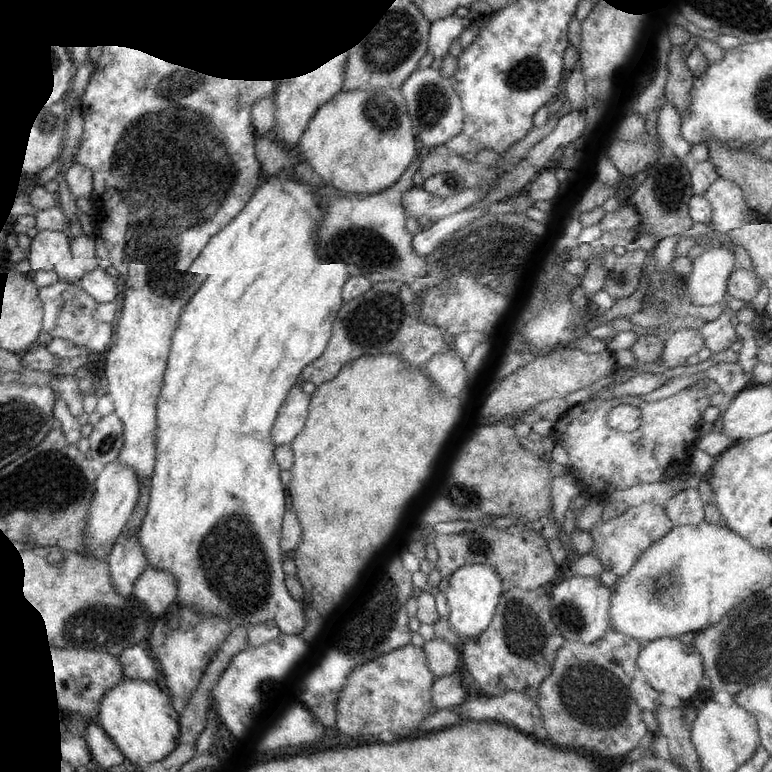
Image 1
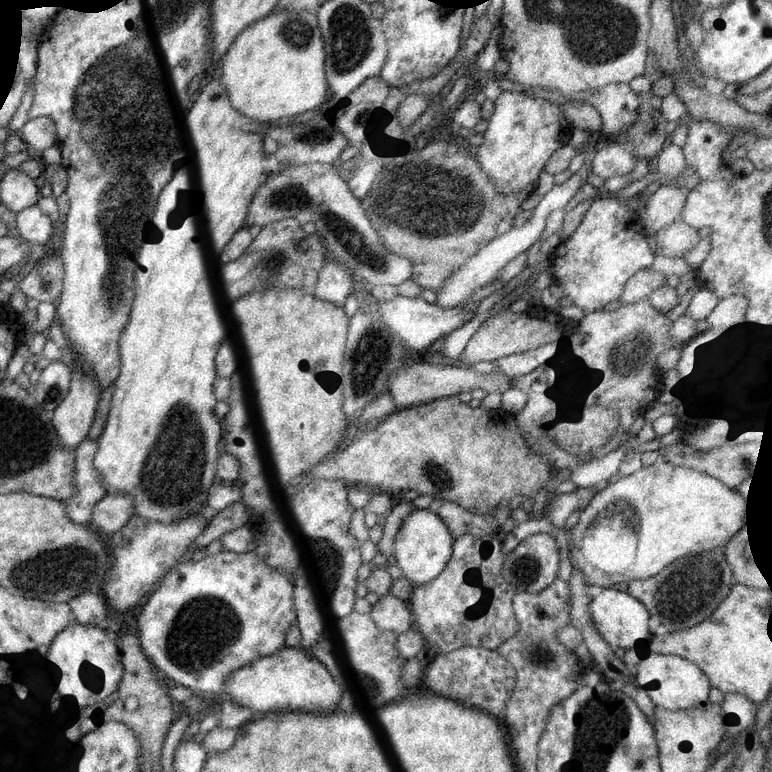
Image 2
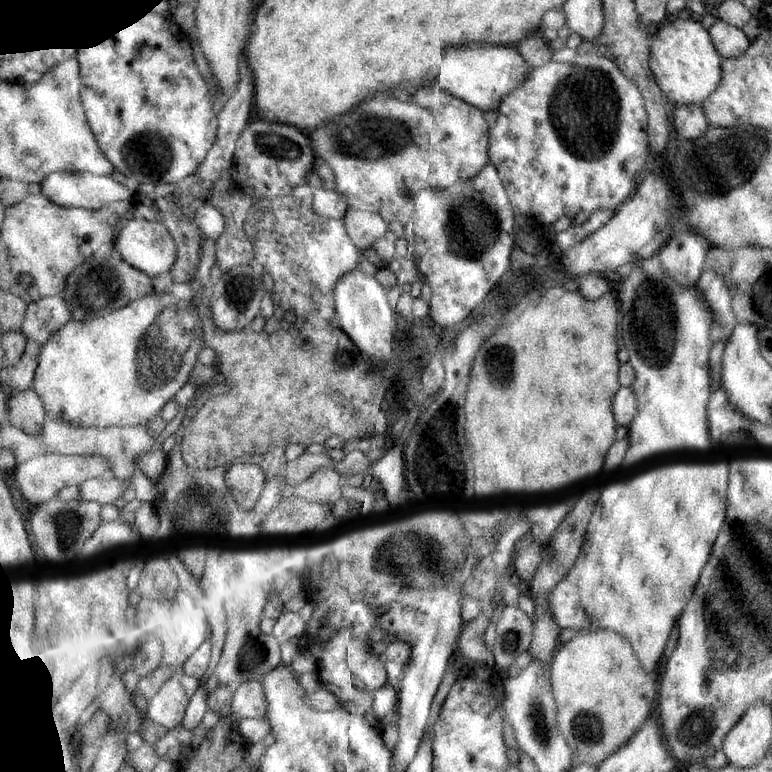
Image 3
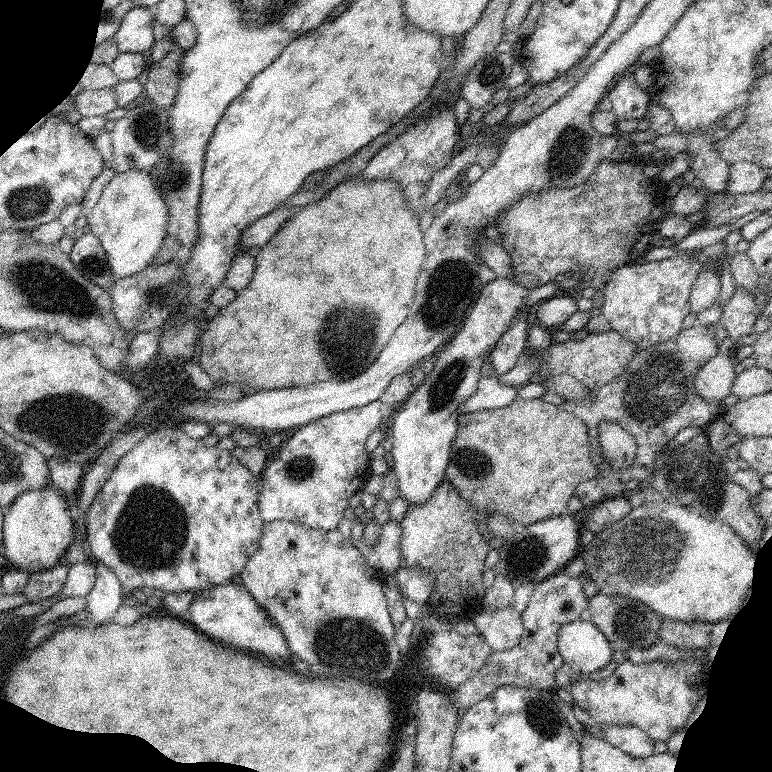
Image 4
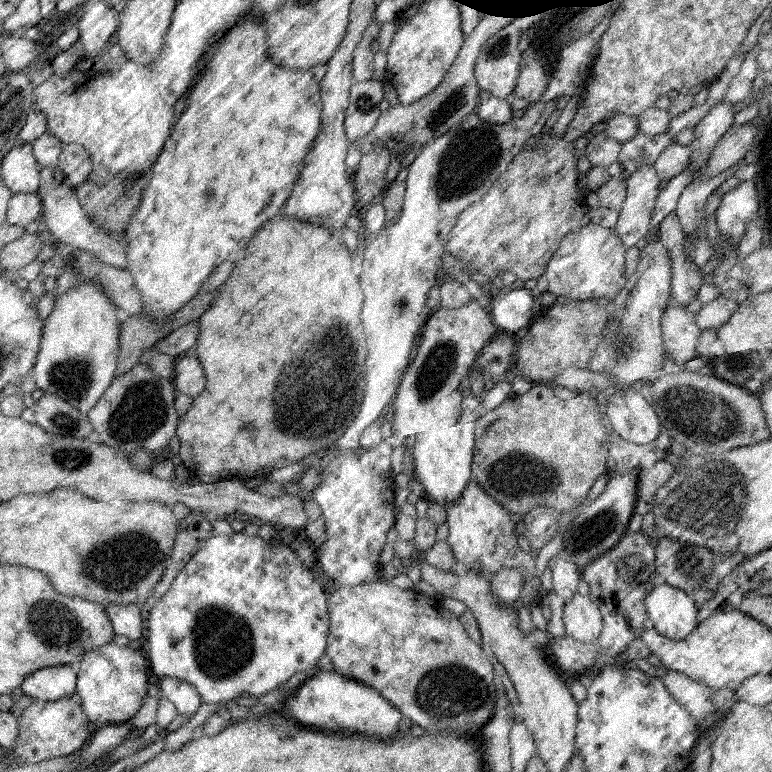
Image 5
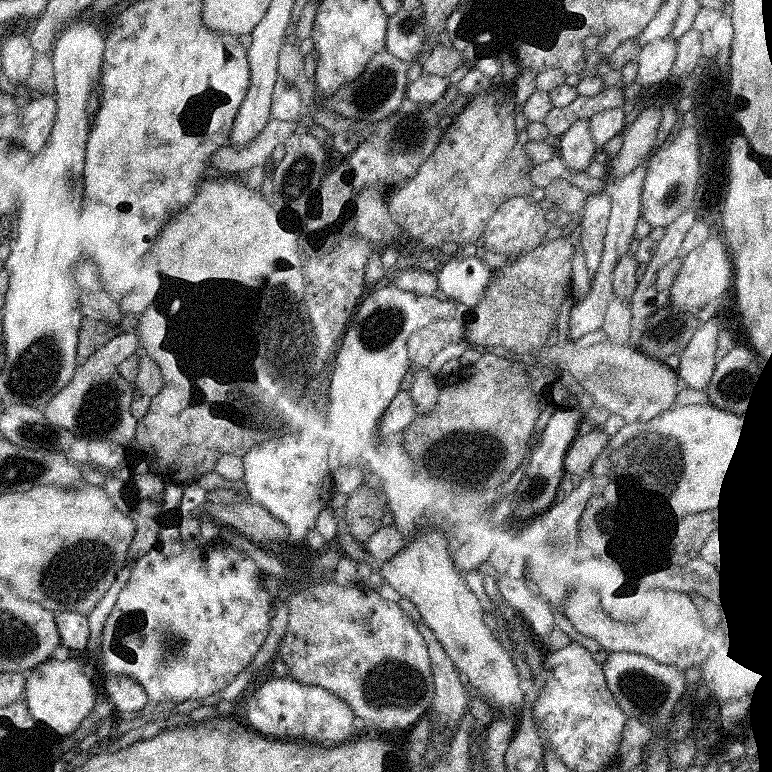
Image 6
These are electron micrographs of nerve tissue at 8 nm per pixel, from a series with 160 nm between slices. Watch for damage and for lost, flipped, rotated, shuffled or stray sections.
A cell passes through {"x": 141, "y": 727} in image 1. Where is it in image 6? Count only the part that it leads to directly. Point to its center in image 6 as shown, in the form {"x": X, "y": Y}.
{"x": 59, "y": 696}

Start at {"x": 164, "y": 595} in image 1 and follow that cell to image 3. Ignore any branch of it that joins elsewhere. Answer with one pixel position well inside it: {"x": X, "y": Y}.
{"x": 681, "y": 260}

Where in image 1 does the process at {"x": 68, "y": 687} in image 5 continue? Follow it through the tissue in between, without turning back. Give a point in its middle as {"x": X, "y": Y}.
{"x": 103, "y": 750}

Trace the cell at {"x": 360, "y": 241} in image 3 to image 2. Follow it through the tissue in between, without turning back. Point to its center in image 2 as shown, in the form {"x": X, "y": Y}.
{"x": 394, "y": 615}

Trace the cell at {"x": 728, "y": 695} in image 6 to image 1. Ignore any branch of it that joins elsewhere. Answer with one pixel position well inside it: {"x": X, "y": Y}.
{"x": 725, "y": 738}

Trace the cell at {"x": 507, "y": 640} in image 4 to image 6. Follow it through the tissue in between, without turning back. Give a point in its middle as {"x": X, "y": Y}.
{"x": 539, "y": 617}

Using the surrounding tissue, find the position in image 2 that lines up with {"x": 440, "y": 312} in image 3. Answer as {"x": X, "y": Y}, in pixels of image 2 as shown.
{"x": 347, "y": 487}

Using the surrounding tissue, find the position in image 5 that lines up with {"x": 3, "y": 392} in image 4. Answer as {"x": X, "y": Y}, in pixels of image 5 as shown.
{"x": 27, "y": 558}

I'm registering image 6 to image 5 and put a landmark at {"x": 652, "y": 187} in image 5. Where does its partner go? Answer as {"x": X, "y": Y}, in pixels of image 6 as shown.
{"x": 577, "y": 154}

